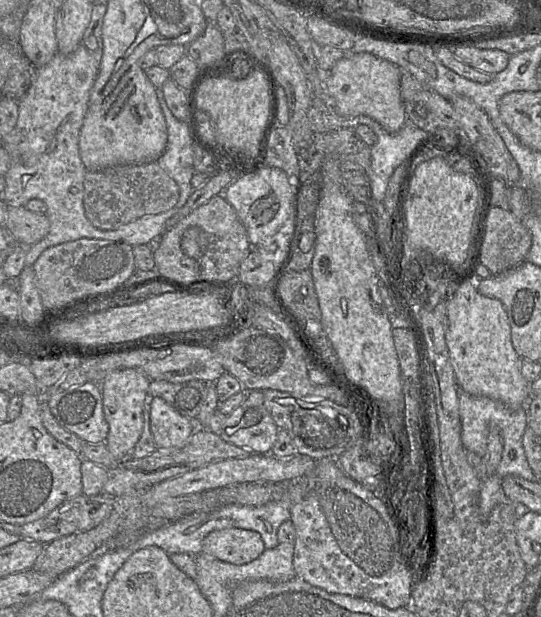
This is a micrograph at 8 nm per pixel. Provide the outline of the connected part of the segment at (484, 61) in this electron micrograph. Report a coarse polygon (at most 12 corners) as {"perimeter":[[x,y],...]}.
{"perimeter":[[471,46],[449,49],[461,62],[491,75],[504,71],[510,55]]}

